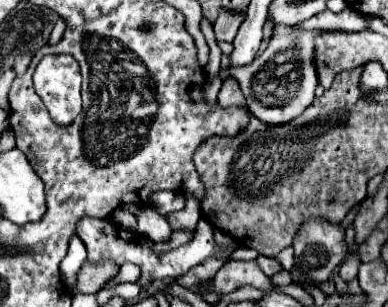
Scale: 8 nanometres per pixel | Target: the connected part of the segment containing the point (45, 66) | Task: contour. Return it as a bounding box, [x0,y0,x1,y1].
[33,56,81,124]

